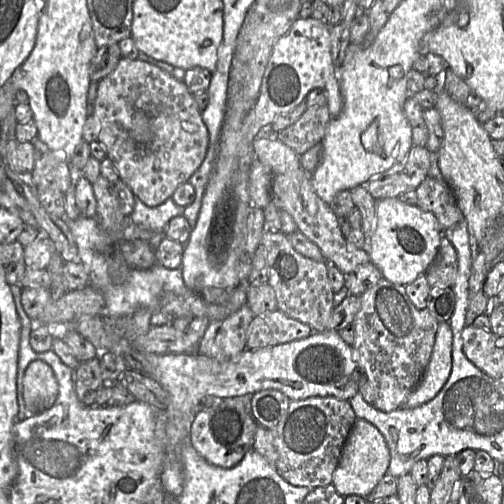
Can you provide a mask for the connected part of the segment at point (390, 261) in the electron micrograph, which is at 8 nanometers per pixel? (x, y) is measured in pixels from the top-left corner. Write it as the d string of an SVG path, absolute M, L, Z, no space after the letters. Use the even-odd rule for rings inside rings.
M397 197L377 200L376 226L370 239L370 261L384 279L405 286L424 275L438 252L442 234L432 212L405 204Z

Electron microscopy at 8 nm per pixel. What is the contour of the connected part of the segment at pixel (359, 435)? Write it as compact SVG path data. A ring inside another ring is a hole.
M356 419L343 446L331 484L343 497L358 495L366 498L387 474L390 453L383 435L370 422Z

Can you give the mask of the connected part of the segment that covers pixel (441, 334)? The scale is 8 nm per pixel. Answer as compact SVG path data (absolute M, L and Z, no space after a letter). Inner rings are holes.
M448 322L438 323L427 368L402 407L415 408L432 400L445 385L452 369L453 334Z

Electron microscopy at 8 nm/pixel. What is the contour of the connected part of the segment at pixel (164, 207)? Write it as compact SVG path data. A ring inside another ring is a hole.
M135 196L135 206L128 220L141 229L163 233L169 221L183 215L185 207L177 205L172 197L162 204L149 207Z

